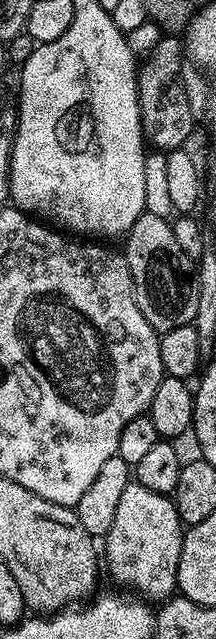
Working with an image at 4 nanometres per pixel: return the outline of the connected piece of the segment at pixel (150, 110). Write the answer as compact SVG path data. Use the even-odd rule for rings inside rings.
M173 34L162 35L153 51L144 57L137 73L137 93L139 94L139 106L141 107L141 129L145 131L145 139L154 149L166 154L175 151L176 148L185 148L185 139L193 132L193 108L189 105L189 96L181 85L181 71L185 68L186 57L183 55L183 44L176 40Z

